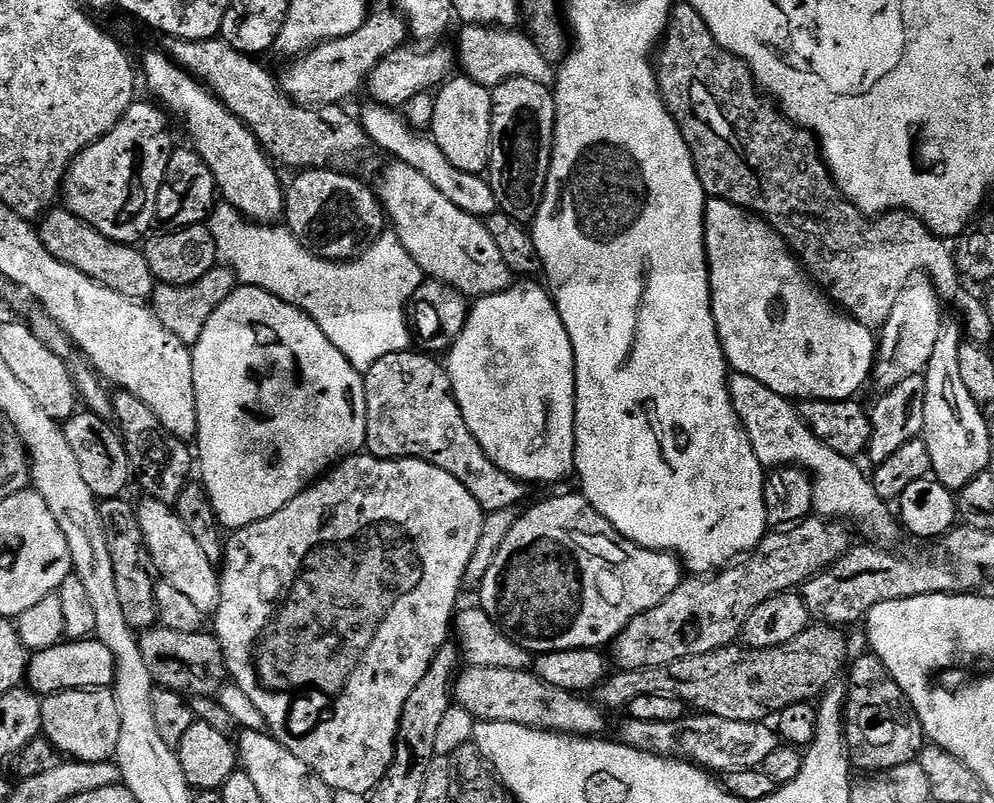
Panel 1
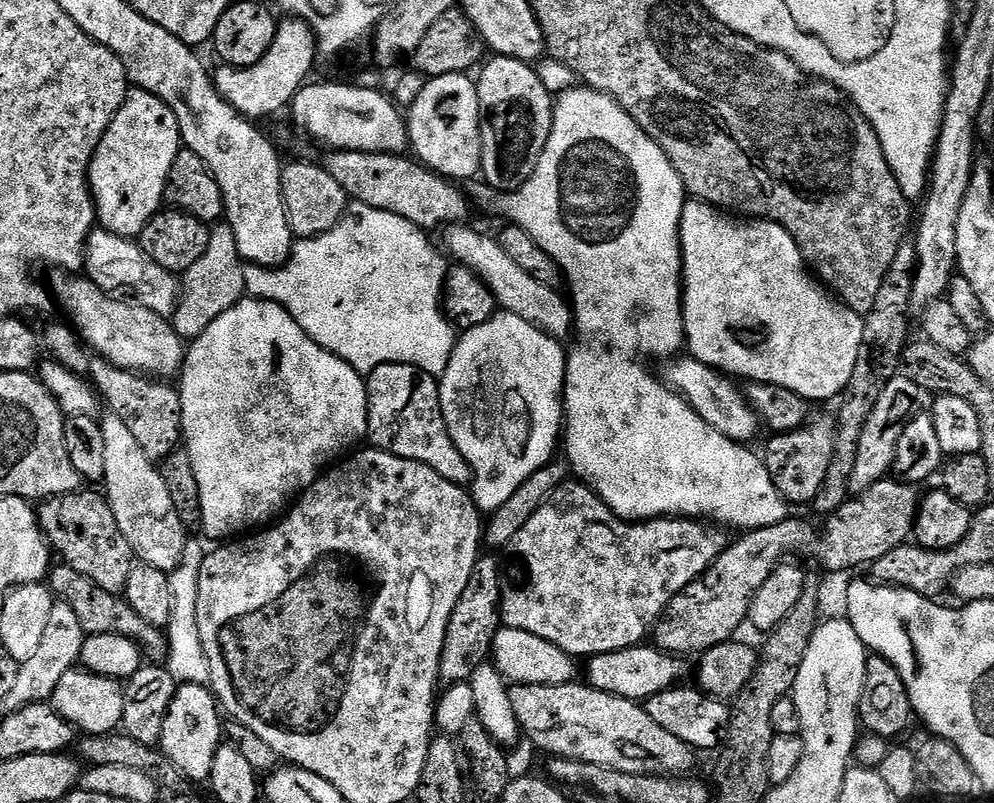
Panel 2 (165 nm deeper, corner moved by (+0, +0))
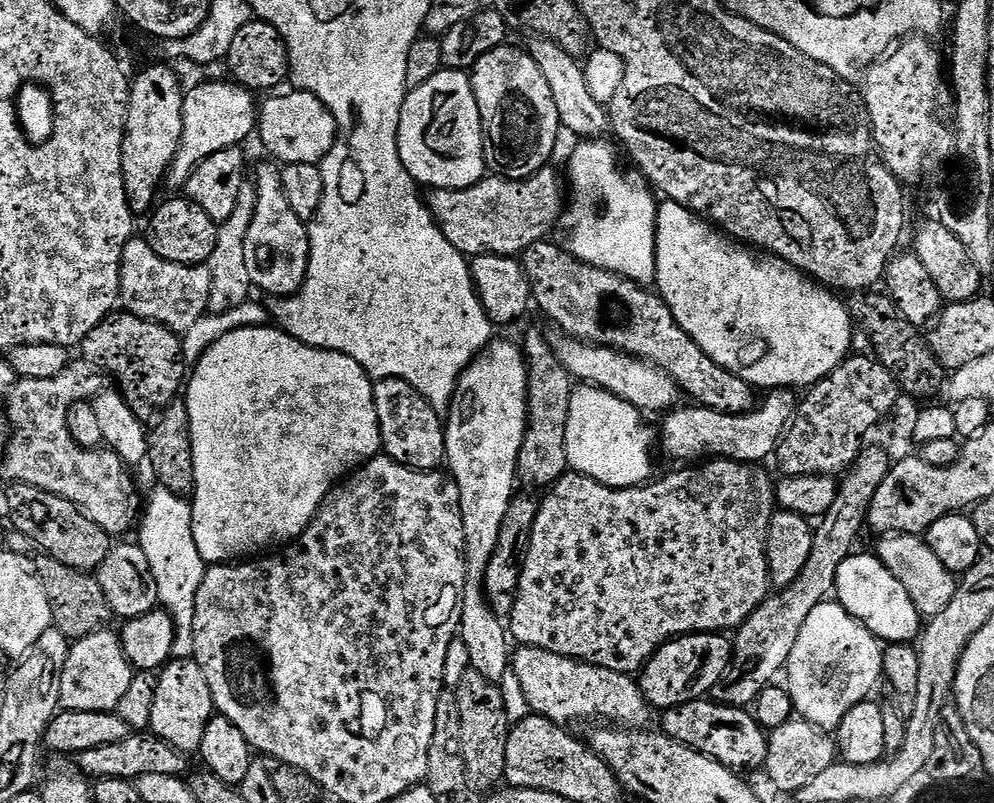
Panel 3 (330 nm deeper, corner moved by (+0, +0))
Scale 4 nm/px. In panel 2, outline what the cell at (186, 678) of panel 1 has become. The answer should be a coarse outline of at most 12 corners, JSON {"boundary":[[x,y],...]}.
{"boundary":[[69,564],[46,583],[82,630],[118,634],[148,664],[168,659],[165,629],[150,626],[123,595]]}

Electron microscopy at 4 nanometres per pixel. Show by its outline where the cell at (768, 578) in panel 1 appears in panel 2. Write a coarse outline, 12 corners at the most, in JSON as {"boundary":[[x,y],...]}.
{"boundary":[[874,482],[823,521],[789,518],[729,543],[668,601],[661,652],[688,658],[745,627],[791,552],[828,572],[909,543],[921,493]]}

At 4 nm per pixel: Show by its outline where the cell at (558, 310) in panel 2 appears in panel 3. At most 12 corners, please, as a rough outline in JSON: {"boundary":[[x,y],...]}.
{"boundary":[[563,334],[551,342],[573,381],[645,414],[681,403],[661,368]]}

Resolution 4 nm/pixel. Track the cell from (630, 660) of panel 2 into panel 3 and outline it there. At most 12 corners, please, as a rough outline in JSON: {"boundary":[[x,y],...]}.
{"boundary":[[715,632],[667,640],[638,676],[649,709],[705,699],[732,665]]}

